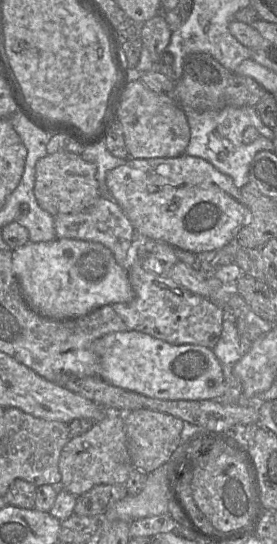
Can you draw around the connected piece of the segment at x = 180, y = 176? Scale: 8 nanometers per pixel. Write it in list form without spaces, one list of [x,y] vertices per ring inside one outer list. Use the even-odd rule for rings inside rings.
[[[186,153],[165,158],[129,157],[124,164],[107,173],[106,185],[109,196],[122,209],[136,233],[194,254],[225,247],[236,238],[238,231],[248,221],[248,210],[242,201],[240,189],[235,186],[232,178],[207,160]],[[161,163],[168,163],[172,167],[171,176],[156,174],[155,169]]]

